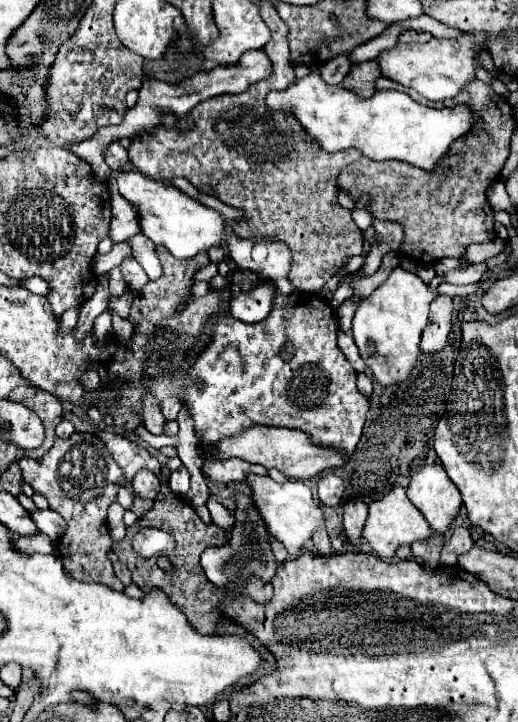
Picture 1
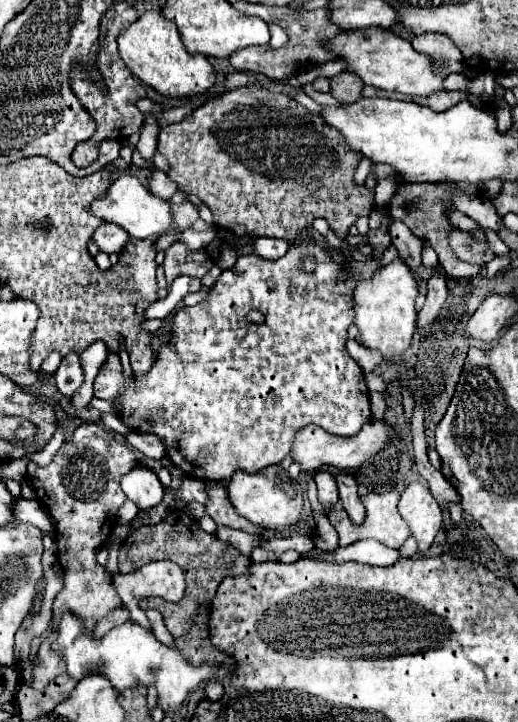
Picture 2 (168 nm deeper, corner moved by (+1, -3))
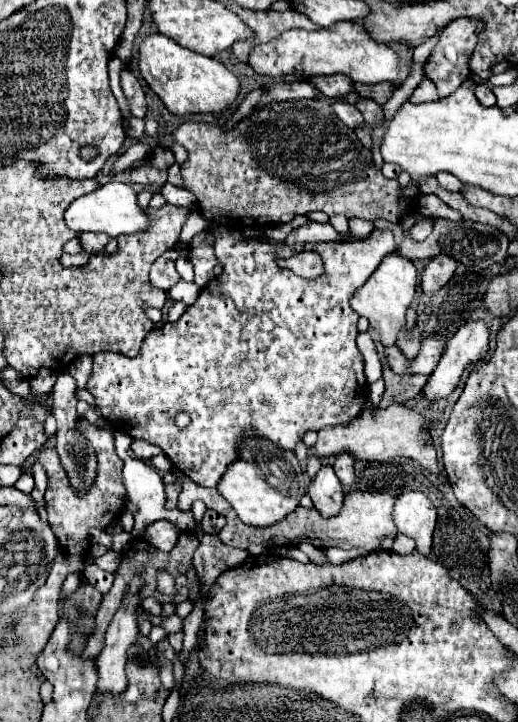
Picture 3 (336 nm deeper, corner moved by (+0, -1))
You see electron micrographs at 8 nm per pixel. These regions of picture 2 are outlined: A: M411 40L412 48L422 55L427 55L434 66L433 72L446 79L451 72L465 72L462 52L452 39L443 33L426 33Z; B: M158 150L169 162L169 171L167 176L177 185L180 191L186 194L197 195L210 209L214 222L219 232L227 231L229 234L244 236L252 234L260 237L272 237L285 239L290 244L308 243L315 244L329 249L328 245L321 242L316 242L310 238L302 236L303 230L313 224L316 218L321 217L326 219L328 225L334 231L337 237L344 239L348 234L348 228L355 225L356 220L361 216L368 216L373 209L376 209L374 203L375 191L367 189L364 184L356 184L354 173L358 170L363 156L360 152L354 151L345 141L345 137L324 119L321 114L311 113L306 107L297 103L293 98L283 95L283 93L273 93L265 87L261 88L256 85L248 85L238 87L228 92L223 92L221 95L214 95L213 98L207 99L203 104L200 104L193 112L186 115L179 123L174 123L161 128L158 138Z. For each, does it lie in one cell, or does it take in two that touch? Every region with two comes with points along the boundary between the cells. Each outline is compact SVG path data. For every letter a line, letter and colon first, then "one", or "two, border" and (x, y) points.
A: one
B: one

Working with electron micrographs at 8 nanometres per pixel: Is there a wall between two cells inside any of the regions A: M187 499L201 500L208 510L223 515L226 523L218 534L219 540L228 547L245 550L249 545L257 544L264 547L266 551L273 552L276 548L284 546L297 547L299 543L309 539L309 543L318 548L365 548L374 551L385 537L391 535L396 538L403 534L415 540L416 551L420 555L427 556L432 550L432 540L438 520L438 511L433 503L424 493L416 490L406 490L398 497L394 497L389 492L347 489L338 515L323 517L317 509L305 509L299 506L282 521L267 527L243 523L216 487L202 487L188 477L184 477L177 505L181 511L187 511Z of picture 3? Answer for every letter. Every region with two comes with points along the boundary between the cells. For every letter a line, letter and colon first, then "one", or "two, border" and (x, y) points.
A: two, border (396, 497), (391, 515), (393, 523), (400, 533)

